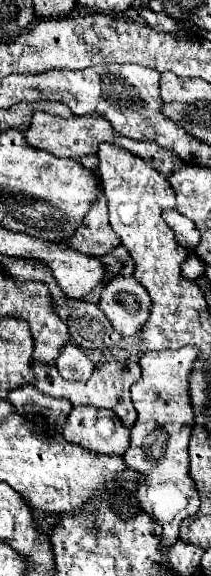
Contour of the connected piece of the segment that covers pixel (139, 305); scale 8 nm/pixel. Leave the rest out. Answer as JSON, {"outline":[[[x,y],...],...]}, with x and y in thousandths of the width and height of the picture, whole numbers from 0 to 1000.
{"outline":[[[545,479],[488,497],[469,517],[469,535],[583,587],[659,580],[706,552],[706,531],[697,503],[630,479]]]}

